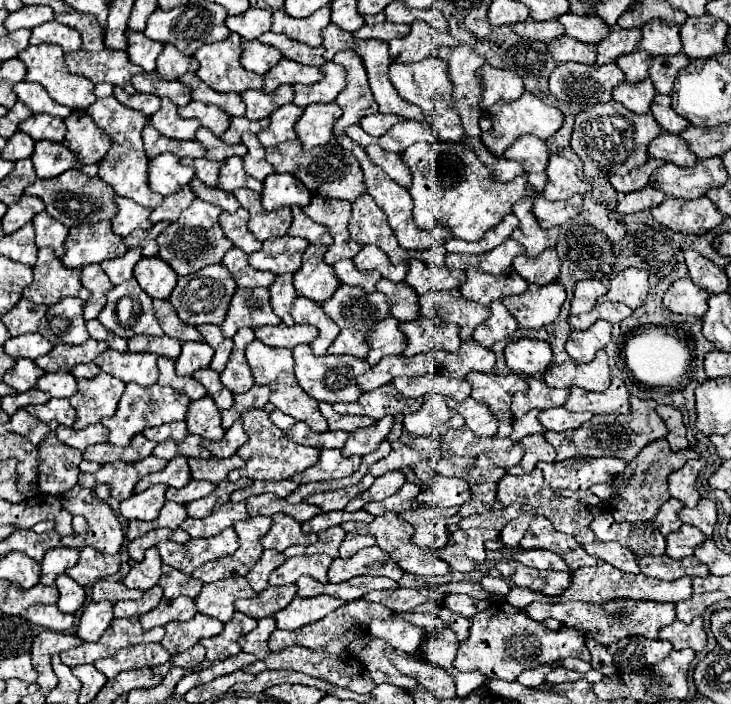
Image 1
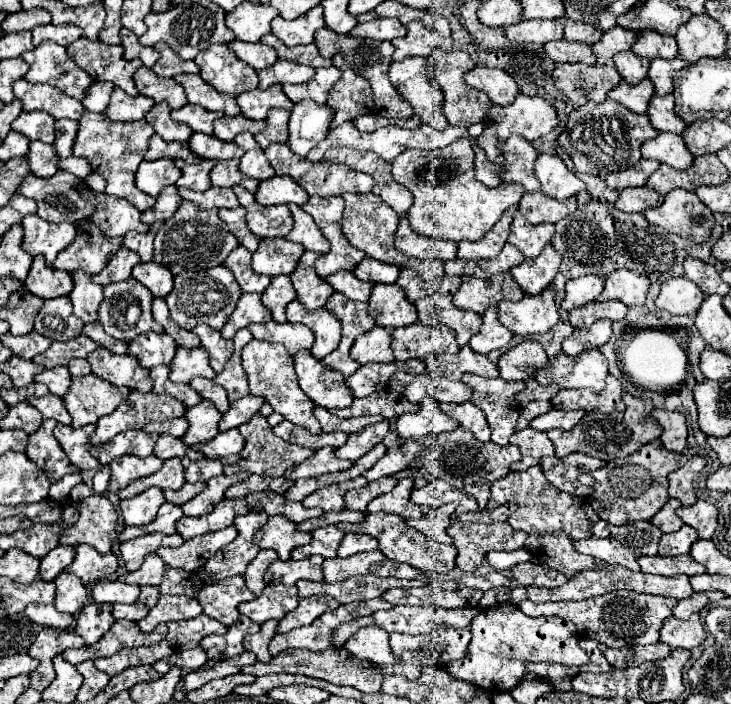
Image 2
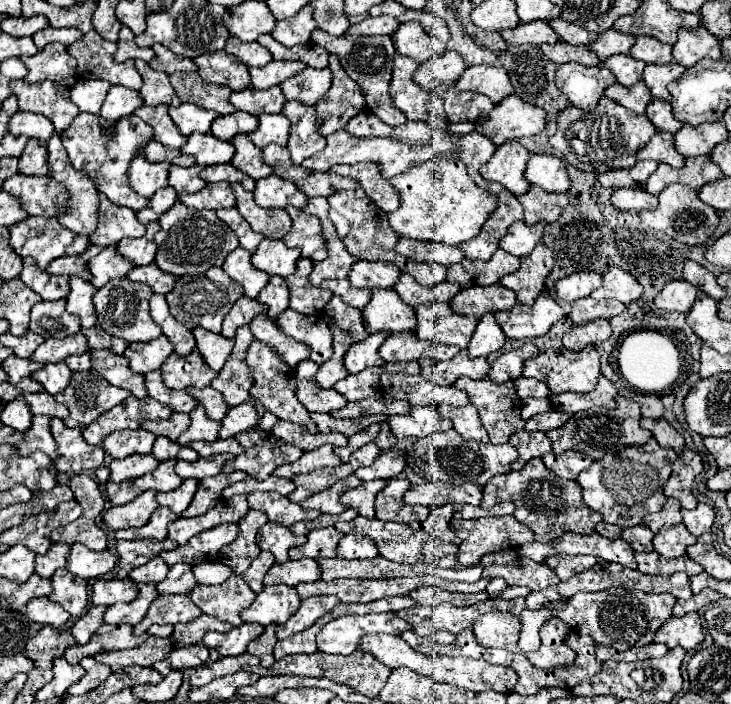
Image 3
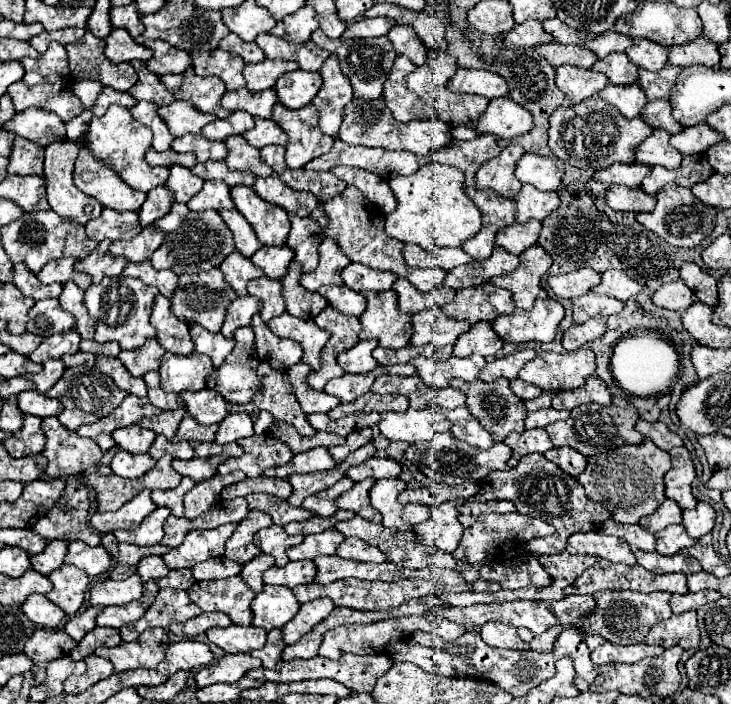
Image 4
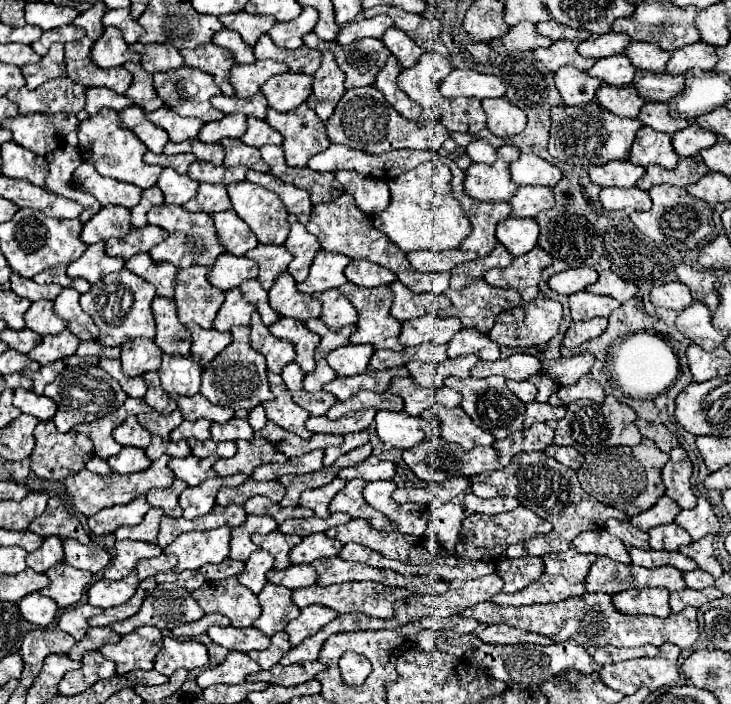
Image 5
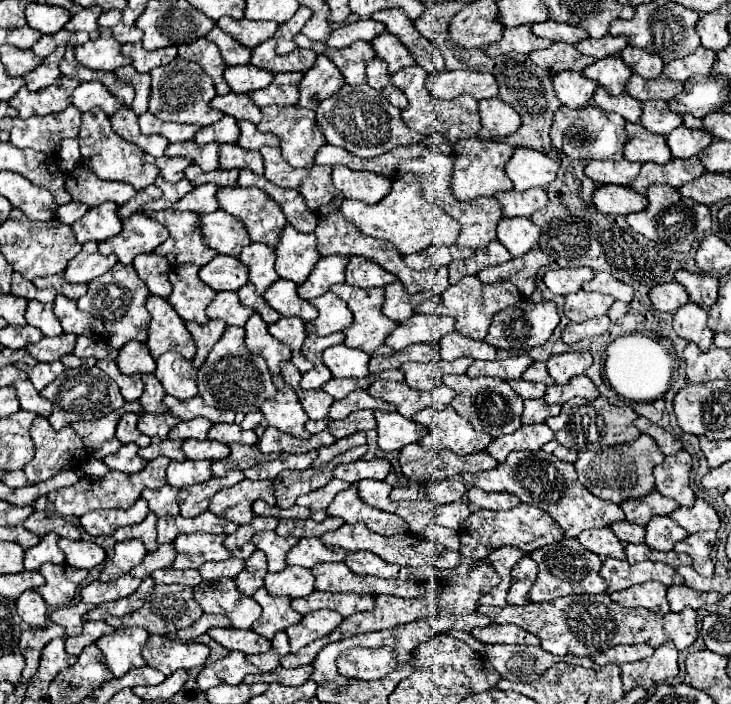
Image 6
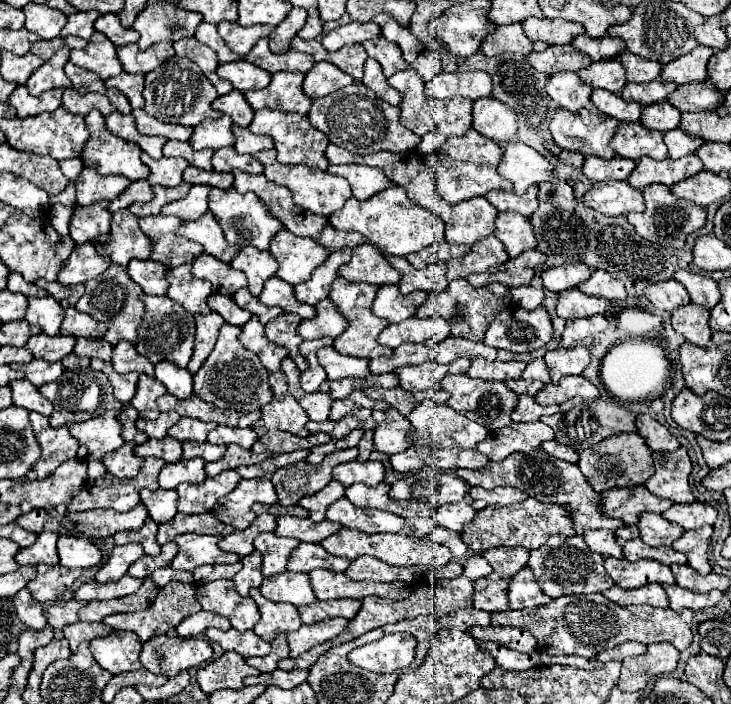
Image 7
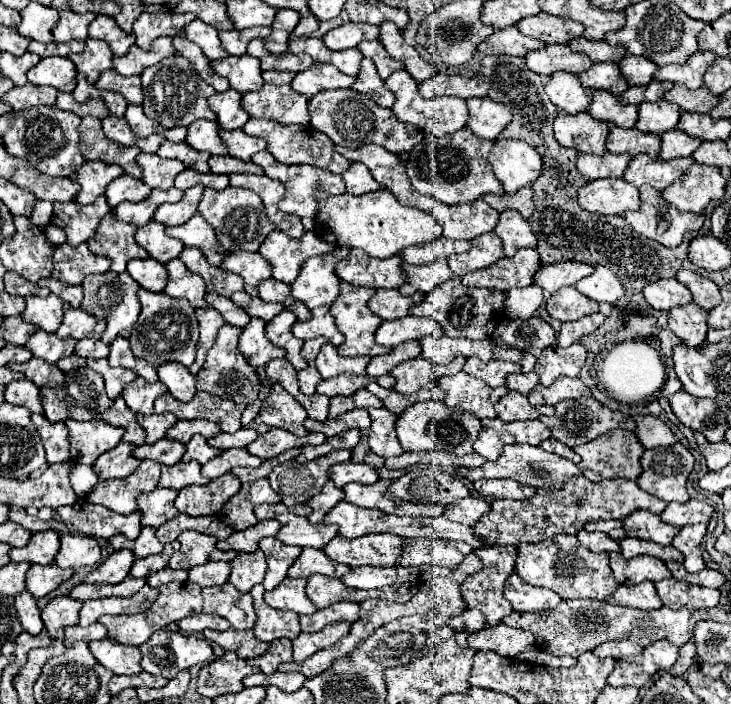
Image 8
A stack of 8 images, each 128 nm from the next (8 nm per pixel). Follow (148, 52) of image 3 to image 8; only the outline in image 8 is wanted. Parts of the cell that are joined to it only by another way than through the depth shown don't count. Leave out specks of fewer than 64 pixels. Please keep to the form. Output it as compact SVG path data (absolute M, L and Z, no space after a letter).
M88 38L86 50L80 54L72 54L68 58L76 64L76 70L86 74L86 80L90 80L90 84L96 84L104 70L112 70L114 54L106 42Z

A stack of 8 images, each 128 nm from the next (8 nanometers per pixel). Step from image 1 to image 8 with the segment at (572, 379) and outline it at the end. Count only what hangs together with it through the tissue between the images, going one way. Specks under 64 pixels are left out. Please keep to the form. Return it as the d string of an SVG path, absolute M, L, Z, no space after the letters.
M572 344L568 348L548 346L538 354L536 374L544 386L550 386L560 376L578 376L586 362L586 348L582 344Z

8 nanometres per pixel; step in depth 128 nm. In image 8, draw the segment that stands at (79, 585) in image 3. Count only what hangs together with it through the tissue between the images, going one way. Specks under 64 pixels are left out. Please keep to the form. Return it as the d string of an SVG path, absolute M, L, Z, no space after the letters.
M56 564L50 566L30 566L28 574L26 574L26 590L38 600L44 598L46 594L50 594L52 590L56 590L62 582L70 580L74 572L68 568L58 568Z

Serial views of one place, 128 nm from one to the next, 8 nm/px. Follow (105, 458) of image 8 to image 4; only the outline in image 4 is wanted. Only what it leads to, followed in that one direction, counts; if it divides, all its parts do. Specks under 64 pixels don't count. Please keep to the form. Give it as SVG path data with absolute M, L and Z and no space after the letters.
M116 452L116 456L112 458L112 474L120 476L120 478L138 478L142 474L146 474L152 466L156 464L156 460L148 454L130 454L130 452Z

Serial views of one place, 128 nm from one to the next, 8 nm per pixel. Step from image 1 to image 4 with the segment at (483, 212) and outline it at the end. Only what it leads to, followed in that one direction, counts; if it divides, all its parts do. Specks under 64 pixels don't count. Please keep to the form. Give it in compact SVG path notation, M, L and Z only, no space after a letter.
M428 162L418 172L410 174L410 176L396 176L396 178L388 180L388 184L398 200L398 208L386 216L386 234L388 236L392 236L404 244L412 242L412 244L432 250L432 248L440 248L440 246L462 246L464 240L478 234L480 210L468 198L466 186L464 186L464 174L458 168L444 166L440 162Z

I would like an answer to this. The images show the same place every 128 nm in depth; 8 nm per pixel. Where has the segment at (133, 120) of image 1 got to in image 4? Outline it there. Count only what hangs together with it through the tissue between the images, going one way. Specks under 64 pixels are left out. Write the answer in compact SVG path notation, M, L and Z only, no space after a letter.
M88 130L74 140L80 146L78 158L76 158L76 168L74 168L74 184L88 196L96 198L102 206L114 208L118 212L124 210L138 210L146 194L130 188L116 170L106 166L104 162L96 162L92 152L88 152L86 144L86 134Z

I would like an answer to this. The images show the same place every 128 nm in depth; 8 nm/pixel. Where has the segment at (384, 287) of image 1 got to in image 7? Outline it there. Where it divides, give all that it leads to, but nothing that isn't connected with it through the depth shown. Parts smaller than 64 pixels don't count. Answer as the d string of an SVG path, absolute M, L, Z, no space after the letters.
M336 278L334 284L332 284L332 292L330 292L330 298L332 302L338 306L338 310L346 316L348 320L348 328L336 338L334 342L334 348L340 352L340 354L350 354L350 356L360 356L360 358L378 358L378 356L390 356L392 350L390 348L384 348L378 344L378 334L390 324L388 320L382 320L378 316L372 314L372 302L376 298L376 292L378 292L378 286L372 286L372 284L356 284L356 282L348 282L344 278Z

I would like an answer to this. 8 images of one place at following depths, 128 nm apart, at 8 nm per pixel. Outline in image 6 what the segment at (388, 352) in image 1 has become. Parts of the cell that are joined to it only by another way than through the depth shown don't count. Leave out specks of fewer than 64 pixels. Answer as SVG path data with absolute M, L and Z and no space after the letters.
M344 344L326 348L322 354L324 364L330 368L334 378L364 378L368 376L370 356L360 348L348 348Z

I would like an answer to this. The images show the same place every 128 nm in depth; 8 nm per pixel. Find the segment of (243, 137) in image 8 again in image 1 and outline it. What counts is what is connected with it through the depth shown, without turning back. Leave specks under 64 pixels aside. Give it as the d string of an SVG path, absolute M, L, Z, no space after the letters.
M284 104L270 116L270 126L258 134L258 140L264 148L276 146L280 142L296 138L294 124L304 114L304 108L298 108L296 104Z

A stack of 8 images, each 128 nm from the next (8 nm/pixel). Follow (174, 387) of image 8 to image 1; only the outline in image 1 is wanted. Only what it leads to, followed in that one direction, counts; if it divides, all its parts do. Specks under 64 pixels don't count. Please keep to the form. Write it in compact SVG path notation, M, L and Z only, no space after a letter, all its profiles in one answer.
M184 342L182 354L176 360L178 376L192 376L200 368L208 368L214 356L214 348L206 342Z

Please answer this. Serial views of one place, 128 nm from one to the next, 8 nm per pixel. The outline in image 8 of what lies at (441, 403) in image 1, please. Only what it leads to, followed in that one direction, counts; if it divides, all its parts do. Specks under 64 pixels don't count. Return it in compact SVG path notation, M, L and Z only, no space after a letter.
M370 408L368 412L372 418L372 428L368 432L370 450L384 458L400 456L404 452L404 448L400 446L400 442L396 438L396 428L394 428L398 416L386 408Z

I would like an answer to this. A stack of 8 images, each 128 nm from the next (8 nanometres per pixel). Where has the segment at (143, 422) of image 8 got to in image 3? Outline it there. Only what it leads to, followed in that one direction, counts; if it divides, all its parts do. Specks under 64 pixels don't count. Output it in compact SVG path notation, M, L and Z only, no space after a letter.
M174 412L174 416L170 416L168 420L160 420L160 422L144 422L142 428L154 432L156 436L166 436L170 440L178 440L178 436L188 428L190 424L190 416L182 414L182 412Z

